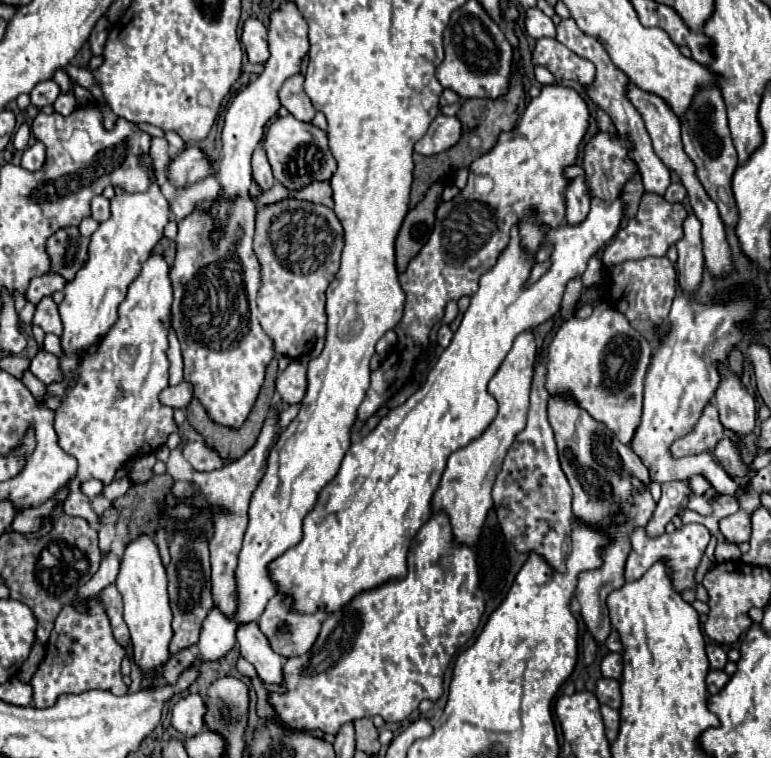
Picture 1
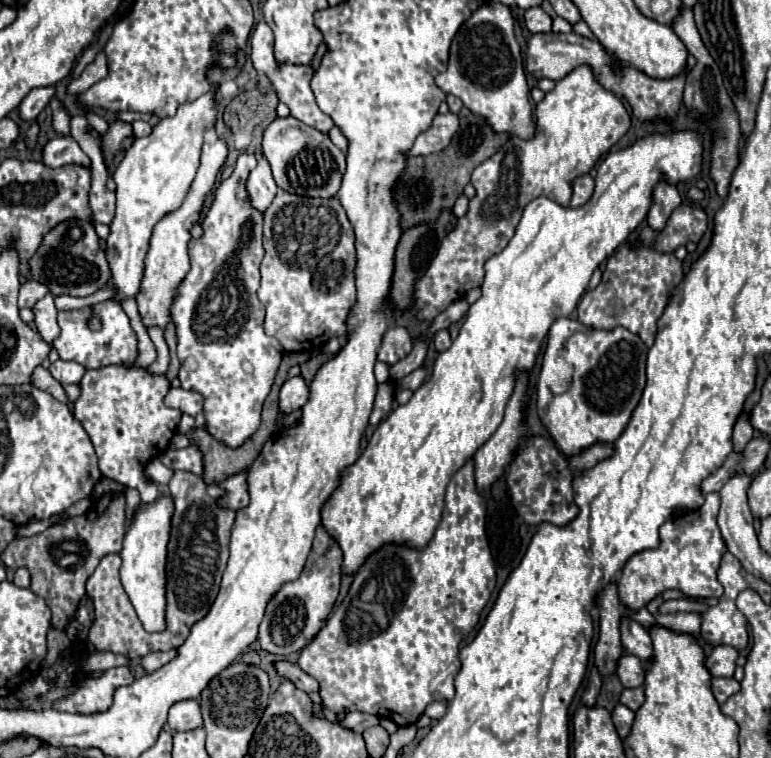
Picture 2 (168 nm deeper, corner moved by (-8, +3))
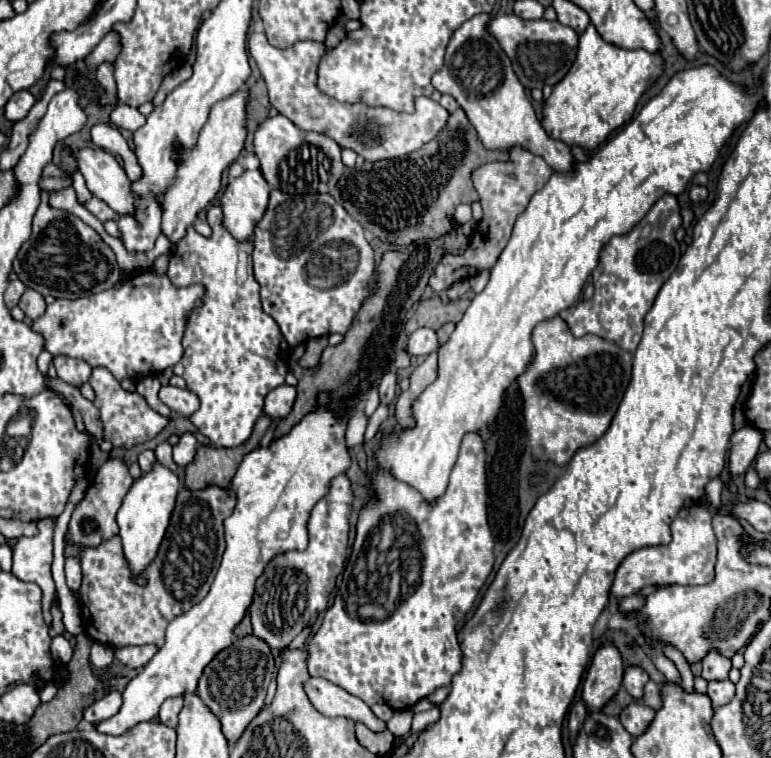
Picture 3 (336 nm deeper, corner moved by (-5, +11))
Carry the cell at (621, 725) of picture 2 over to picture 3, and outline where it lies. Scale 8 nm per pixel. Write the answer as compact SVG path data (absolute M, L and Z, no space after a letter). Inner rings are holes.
M631 703L623 713L621 713L621 725L633 735L639 737L647 731L651 721L655 719L655 709L641 705L641 703Z

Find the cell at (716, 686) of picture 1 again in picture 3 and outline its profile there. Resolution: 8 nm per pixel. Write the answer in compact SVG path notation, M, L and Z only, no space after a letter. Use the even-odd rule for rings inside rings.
M725 679L725 681L709 681L707 697L711 699L713 709L717 709L717 707L729 703L735 697L735 685L729 679Z

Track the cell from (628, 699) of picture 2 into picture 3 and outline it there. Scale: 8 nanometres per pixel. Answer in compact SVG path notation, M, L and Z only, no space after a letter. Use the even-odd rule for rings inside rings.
M649 681L647 685L645 685L645 699L641 699L641 703L643 705L649 705L649 707L653 707L653 709L661 709L661 693L659 693L659 685L657 683L653 683L653 681Z

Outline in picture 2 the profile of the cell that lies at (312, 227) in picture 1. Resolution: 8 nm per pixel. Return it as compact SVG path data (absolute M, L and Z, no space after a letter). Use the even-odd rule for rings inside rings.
M278 191L272 205L264 211L264 261L260 265L262 283L258 297L266 307L264 331L276 337L286 353L308 353L320 349L332 337L344 337L346 315L356 299L352 267L356 263L354 231L340 201L310 199L288 191Z

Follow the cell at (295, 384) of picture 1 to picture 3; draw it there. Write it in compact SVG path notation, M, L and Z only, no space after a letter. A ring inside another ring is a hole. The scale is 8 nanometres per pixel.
M281 385L273 391L269 391L269 395L265 397L263 413L271 419L283 419L289 415L293 401L295 401L295 389L289 385Z

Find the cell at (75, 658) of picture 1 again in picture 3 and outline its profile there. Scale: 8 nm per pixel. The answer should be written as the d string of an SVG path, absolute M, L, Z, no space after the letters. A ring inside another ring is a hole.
M115 689L107 691L107 695L103 699L95 701L91 707L85 709L85 717L83 719L89 725L97 725L101 721L107 721L107 719L111 719L113 715L119 713L121 703L123 703L123 699L121 699L119 691L115 691Z

